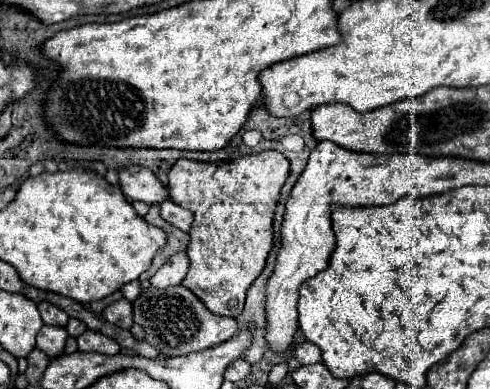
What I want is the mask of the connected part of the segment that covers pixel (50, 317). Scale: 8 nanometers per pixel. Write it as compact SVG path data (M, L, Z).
M47 301L39 305L39 313L41 313L41 317L43 317L43 321L45 321L47 325L65 327L67 321L69 321L69 317L67 317L65 311L61 311L59 307L55 307L53 303L47 303Z

